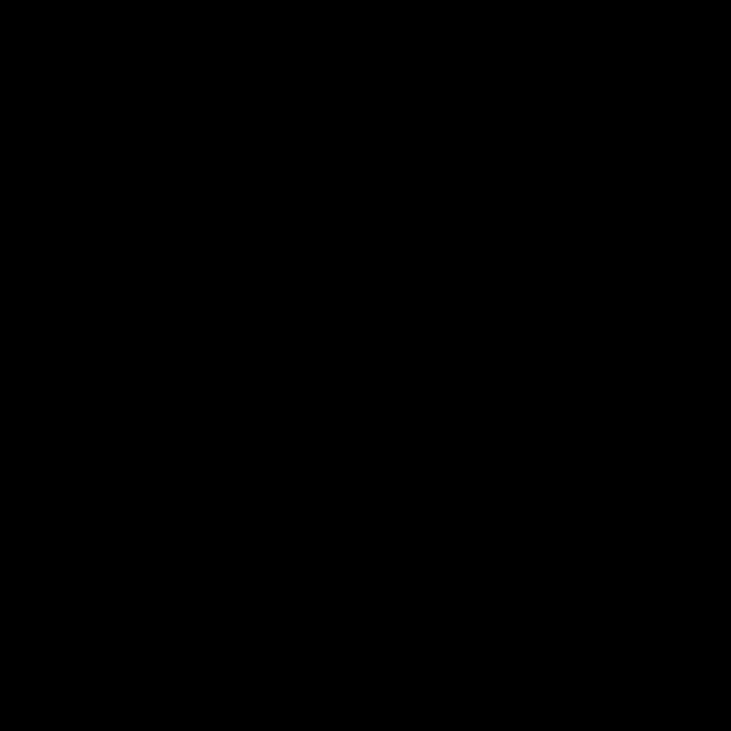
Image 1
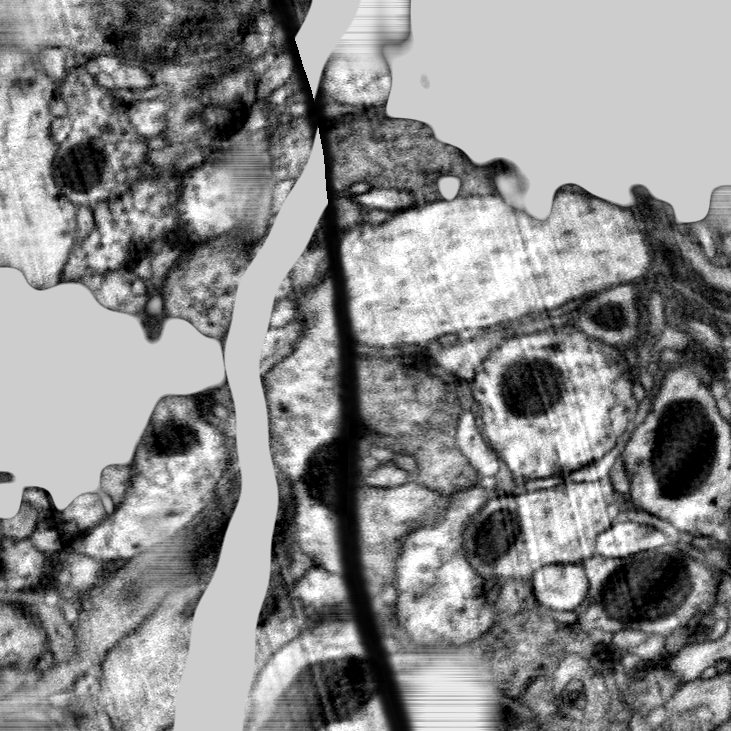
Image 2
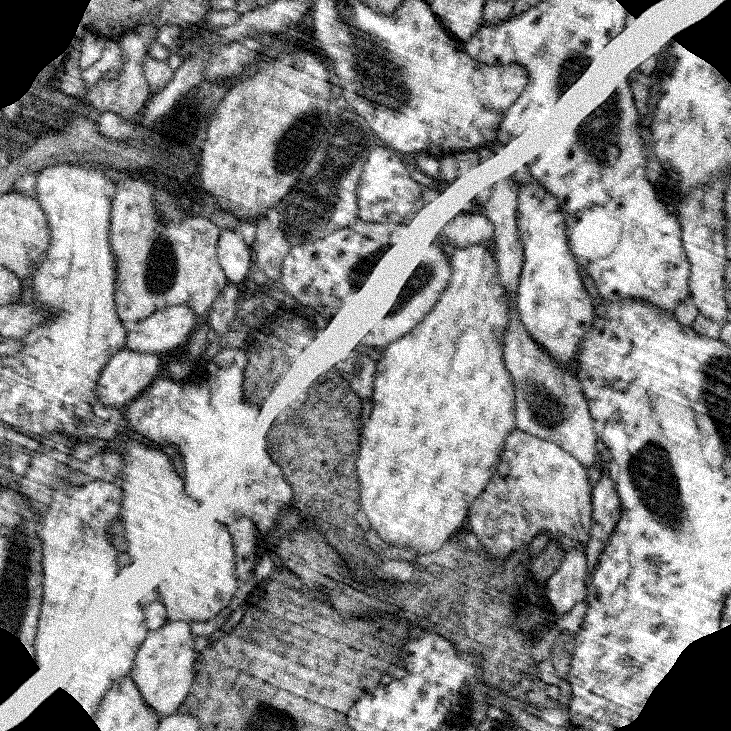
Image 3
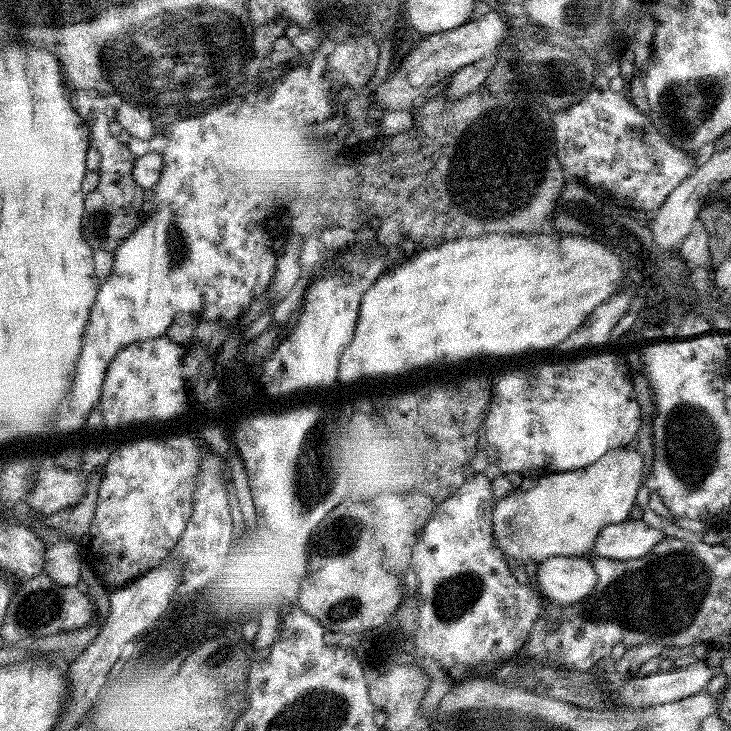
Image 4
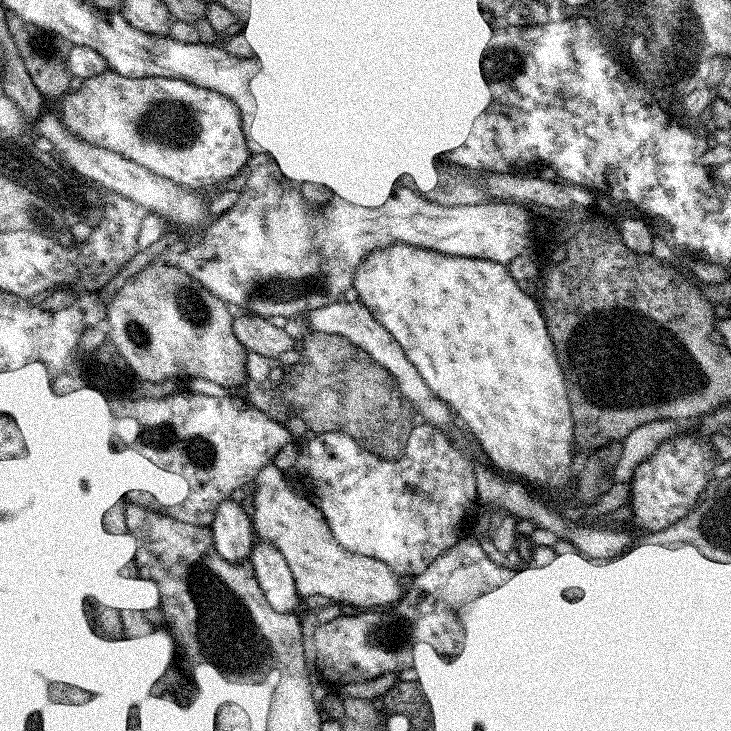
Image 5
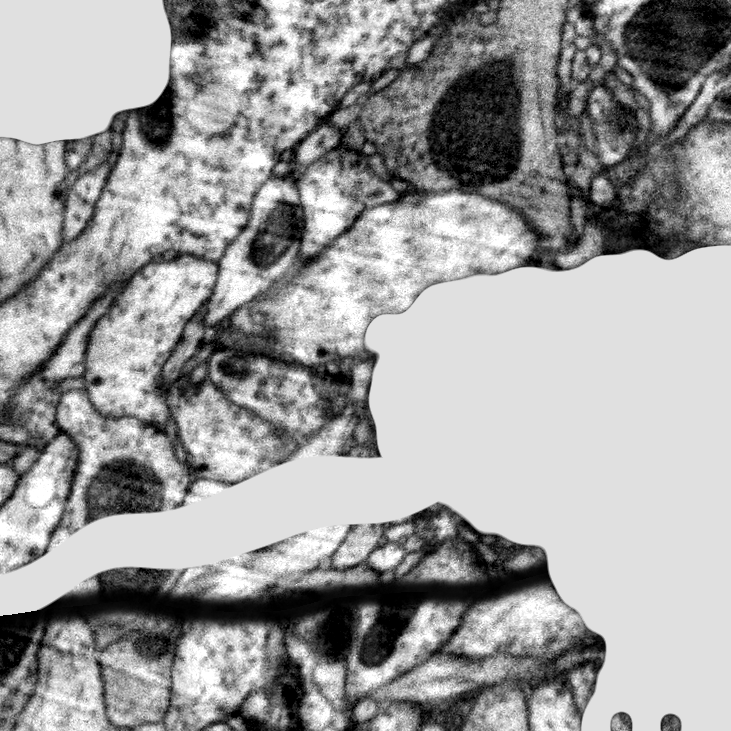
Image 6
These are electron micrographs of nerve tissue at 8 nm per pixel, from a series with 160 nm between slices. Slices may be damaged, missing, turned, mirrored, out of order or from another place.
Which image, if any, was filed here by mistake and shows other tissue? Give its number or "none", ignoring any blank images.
none

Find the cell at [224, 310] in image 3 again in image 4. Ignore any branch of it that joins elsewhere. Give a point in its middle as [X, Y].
[564, 396]

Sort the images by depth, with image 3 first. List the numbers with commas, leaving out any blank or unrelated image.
3, 6, 5, 4, 2

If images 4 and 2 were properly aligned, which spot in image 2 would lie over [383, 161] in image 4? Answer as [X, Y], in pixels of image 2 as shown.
[368, 127]

